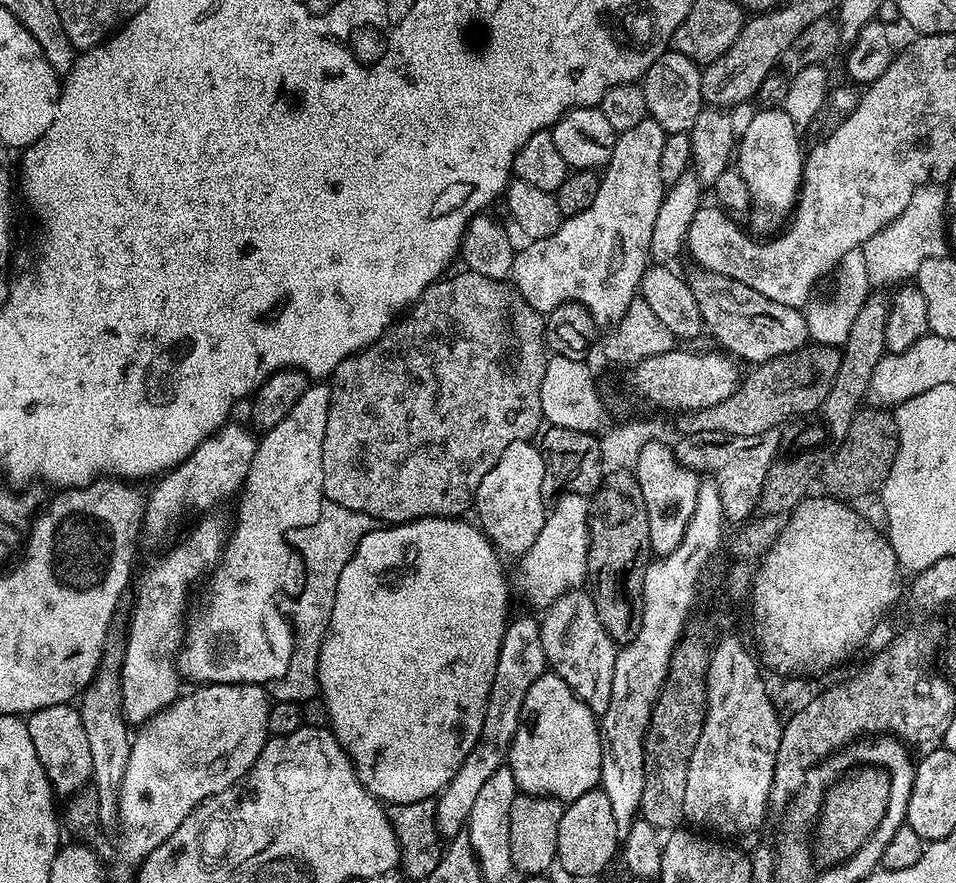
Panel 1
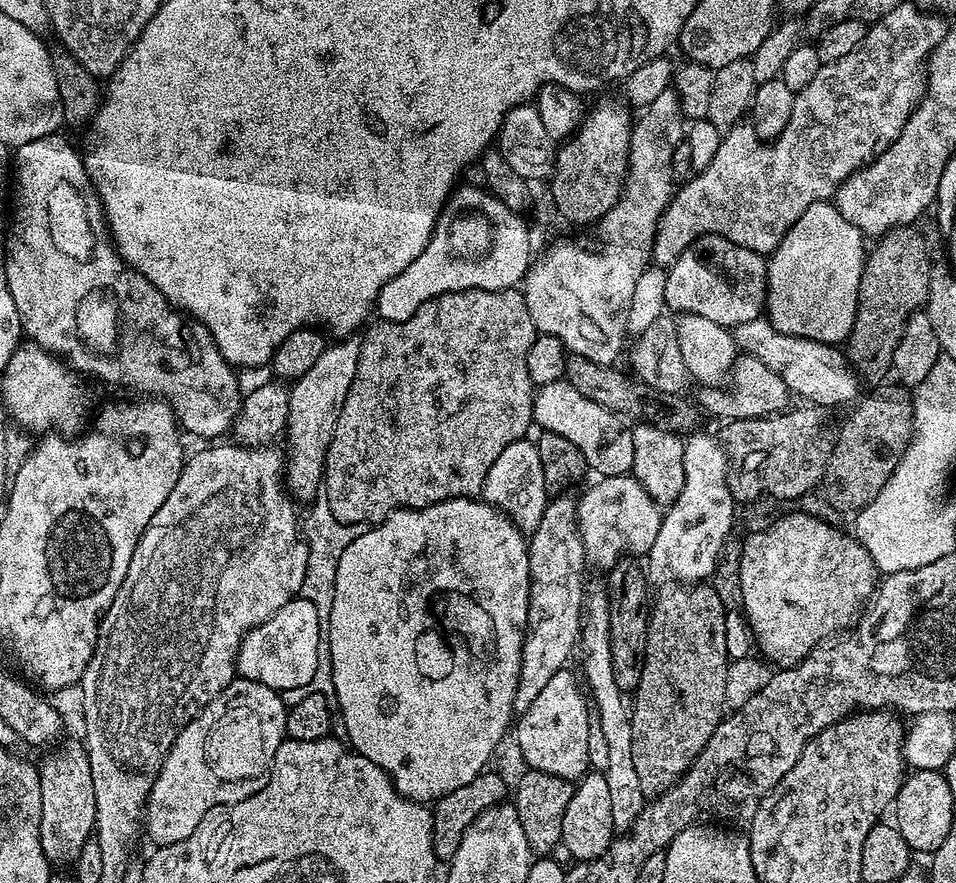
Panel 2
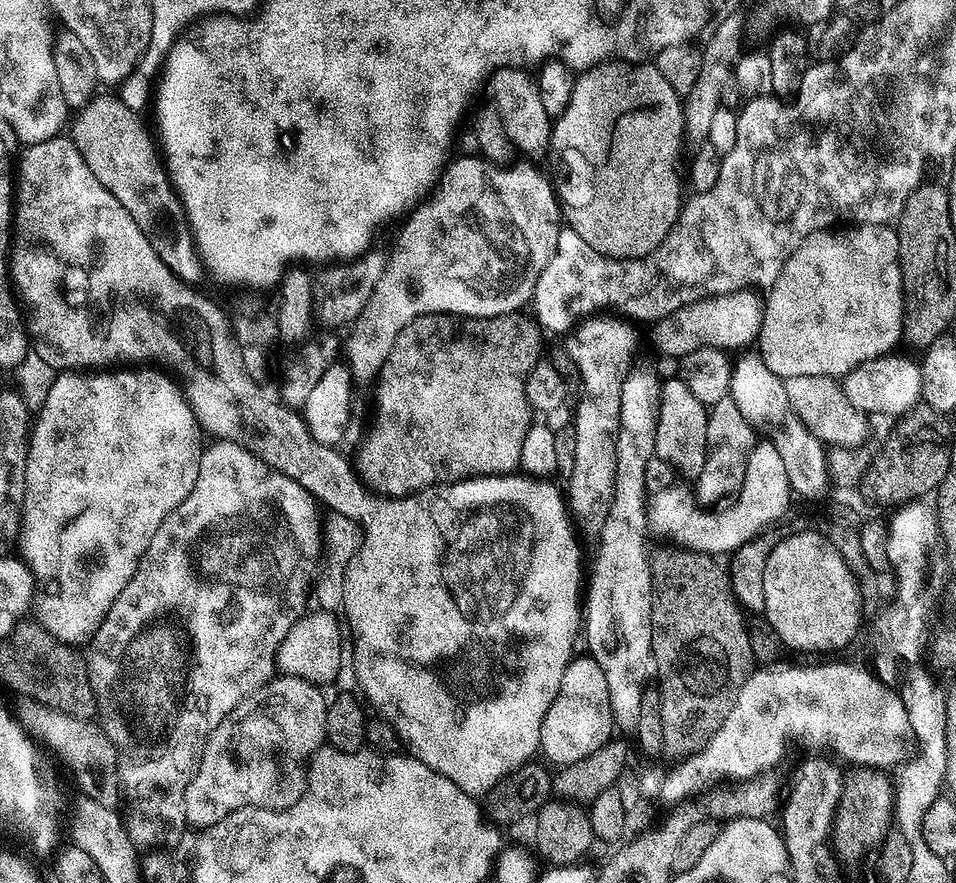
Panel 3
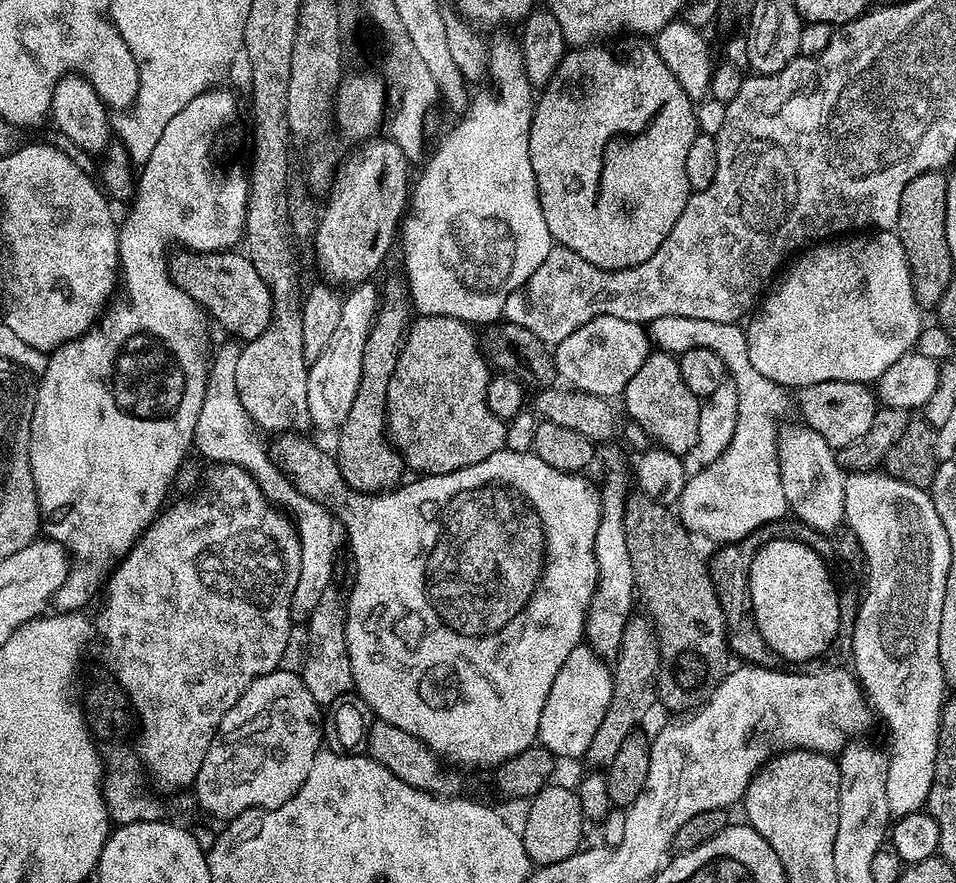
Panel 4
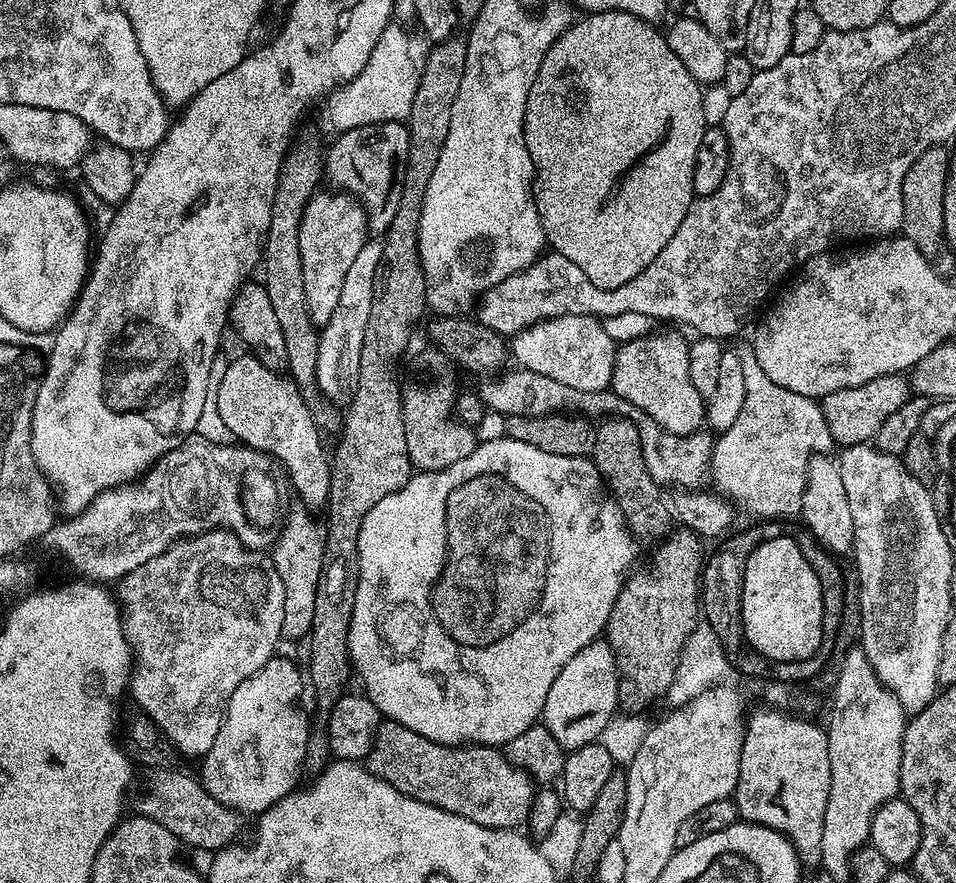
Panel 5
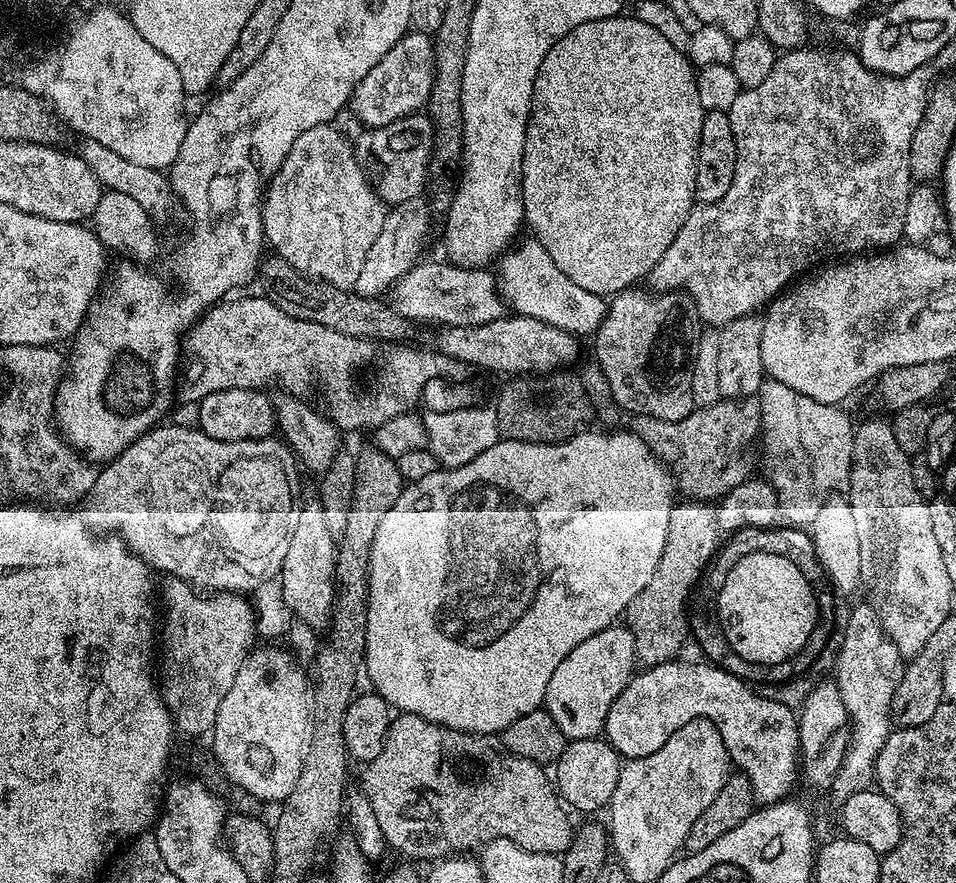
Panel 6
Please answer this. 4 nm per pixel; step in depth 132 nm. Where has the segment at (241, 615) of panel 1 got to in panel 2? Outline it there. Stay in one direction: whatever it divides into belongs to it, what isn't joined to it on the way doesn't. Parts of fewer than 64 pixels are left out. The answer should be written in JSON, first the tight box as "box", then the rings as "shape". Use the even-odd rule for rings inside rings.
{"box":[236,338,360,693],"shape":[[[340,338],[332,343],[325,347],[322,358],[318,358],[318,362],[314,362],[314,366],[306,370],[306,374],[294,381],[288,394],[288,448],[286,447],[286,467],[283,469],[282,479],[287,491],[297,501],[300,499],[310,502],[314,498],[318,478],[324,472],[324,459],[338,426],[342,406],[346,402],[346,394],[350,394],[350,382],[354,382],[354,374],[358,370],[360,340]],[[305,598],[286,602],[269,620],[263,620],[257,628],[244,634],[236,656],[237,673],[245,680],[262,682],[262,686],[270,686],[279,693],[308,685],[318,667],[317,619],[314,602]]]}

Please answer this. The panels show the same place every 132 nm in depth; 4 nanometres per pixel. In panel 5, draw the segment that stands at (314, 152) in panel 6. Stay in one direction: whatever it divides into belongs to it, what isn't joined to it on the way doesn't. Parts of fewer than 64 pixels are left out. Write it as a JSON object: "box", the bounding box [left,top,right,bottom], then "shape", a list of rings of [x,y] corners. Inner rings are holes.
{"box":[298,190,369,326],"shape":[[[339,190],[317,191],[302,214],[298,230],[298,254],[302,256],[302,286],[306,286],[306,306],[312,323],[323,326],[337,307],[342,282],[354,263],[358,250],[369,239],[368,215],[360,201]]]}

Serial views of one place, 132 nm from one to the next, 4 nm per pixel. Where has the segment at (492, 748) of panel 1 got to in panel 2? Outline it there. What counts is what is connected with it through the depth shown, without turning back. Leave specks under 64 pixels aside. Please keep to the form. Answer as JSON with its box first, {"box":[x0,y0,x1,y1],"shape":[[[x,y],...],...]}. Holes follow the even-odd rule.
{"box":[512,494,586,714],"shape":[[[560,494],[549,499],[546,510],[542,514],[542,522],[538,522],[536,531],[531,533],[528,540],[528,561],[530,562],[530,602],[528,603],[528,630],[524,634],[522,646],[522,662],[518,674],[518,686],[512,703],[513,713],[519,714],[538,698],[538,693],[554,678],[554,674],[565,671],[568,659],[572,651],[577,651],[578,641],[581,639],[582,613],[585,610],[586,589],[584,590],[584,547],[580,537],[580,527],[576,521],[577,501],[568,497],[568,494]]]}

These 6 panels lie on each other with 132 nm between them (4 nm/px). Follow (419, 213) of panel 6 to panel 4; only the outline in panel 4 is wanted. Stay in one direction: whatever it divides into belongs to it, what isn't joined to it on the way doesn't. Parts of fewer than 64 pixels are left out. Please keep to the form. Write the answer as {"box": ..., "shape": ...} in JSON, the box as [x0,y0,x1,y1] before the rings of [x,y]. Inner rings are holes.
{"box":[307,281,379,432],"shape":[[[371,281],[351,287],[341,299],[342,311],[338,317],[333,336],[326,342],[326,348],[314,360],[307,376],[307,410],[309,423],[326,432],[338,430],[350,412],[354,397],[358,392],[358,383],[362,374],[362,355],[365,340],[376,310],[379,307],[379,289]]]}

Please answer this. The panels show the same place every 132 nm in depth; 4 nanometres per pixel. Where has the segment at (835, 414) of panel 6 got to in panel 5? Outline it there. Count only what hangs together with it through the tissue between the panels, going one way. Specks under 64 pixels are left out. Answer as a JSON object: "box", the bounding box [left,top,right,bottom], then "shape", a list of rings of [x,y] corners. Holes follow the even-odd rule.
{"box":[710,347,834,518],"shape":[[[741,347],[742,375],[746,381],[746,402],[742,402],[742,410],[738,410],[738,419],[730,430],[719,433],[712,449],[712,467],[710,480],[716,483],[715,491],[727,498],[737,509],[745,508],[752,518],[789,518],[801,511],[803,492],[807,486],[808,463],[817,454],[828,454],[834,448],[830,430],[826,426],[826,418],[822,414],[819,403],[811,396],[794,394],[794,390],[786,390],[786,386],[778,386],[758,366],[755,347]]]}

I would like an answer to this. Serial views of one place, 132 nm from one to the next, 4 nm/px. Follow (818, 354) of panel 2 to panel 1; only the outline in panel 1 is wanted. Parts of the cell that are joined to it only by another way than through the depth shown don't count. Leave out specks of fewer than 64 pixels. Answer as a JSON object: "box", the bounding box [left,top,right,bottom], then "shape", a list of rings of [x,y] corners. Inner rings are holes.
{"box":[687,270,809,366],"shape":[[[696,270],[687,281],[701,310],[703,327],[712,331],[713,338],[721,344],[719,347],[737,361],[749,360],[752,366],[765,364],[779,356],[789,356],[809,343],[805,313],[801,309],[770,302],[756,290],[722,274]]]}

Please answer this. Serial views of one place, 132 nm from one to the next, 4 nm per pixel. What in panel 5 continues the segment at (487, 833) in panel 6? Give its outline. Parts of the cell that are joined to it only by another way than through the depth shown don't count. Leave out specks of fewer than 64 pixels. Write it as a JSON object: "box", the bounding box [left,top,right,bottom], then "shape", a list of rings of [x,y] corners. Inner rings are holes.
{"box":[366,718,534,829],"shape":[[[384,718],[380,721],[372,749],[366,757],[366,767],[379,780],[386,781],[390,786],[394,786],[399,792],[410,798],[433,804],[442,810],[465,816],[472,822],[478,822],[491,828],[519,829],[520,823],[523,825],[531,814],[534,782],[518,766],[510,763],[504,757],[503,751],[496,746],[483,744],[453,746],[430,742],[430,738],[422,738],[422,734],[414,734],[414,730]]]}

